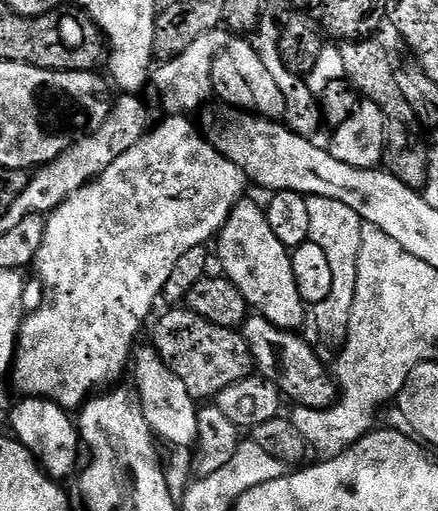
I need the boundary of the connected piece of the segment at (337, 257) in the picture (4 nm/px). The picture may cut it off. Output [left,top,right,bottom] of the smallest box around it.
[306,196,364,349]

